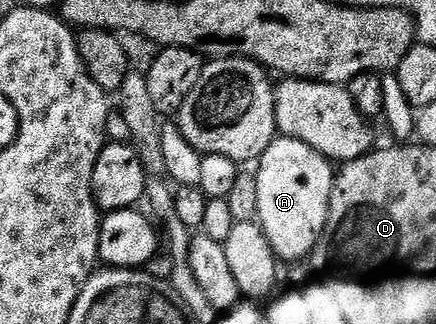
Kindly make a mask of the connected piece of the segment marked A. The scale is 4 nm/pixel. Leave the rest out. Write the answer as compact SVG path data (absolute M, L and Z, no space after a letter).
M281 136L275 138L267 146L267 150L261 153L257 164L257 217L255 217L256 223L261 229L261 233L267 238L267 242L271 246L273 255L277 257L278 261L285 262L285 260L293 260L289 262L301 262L301 260L310 255L313 251L313 247L316 246L317 241L321 238L321 231L324 228L324 223L327 222L328 202L331 198L332 180L334 176L334 165L325 157L321 156L314 148L307 146L302 140L292 140L289 136Z

